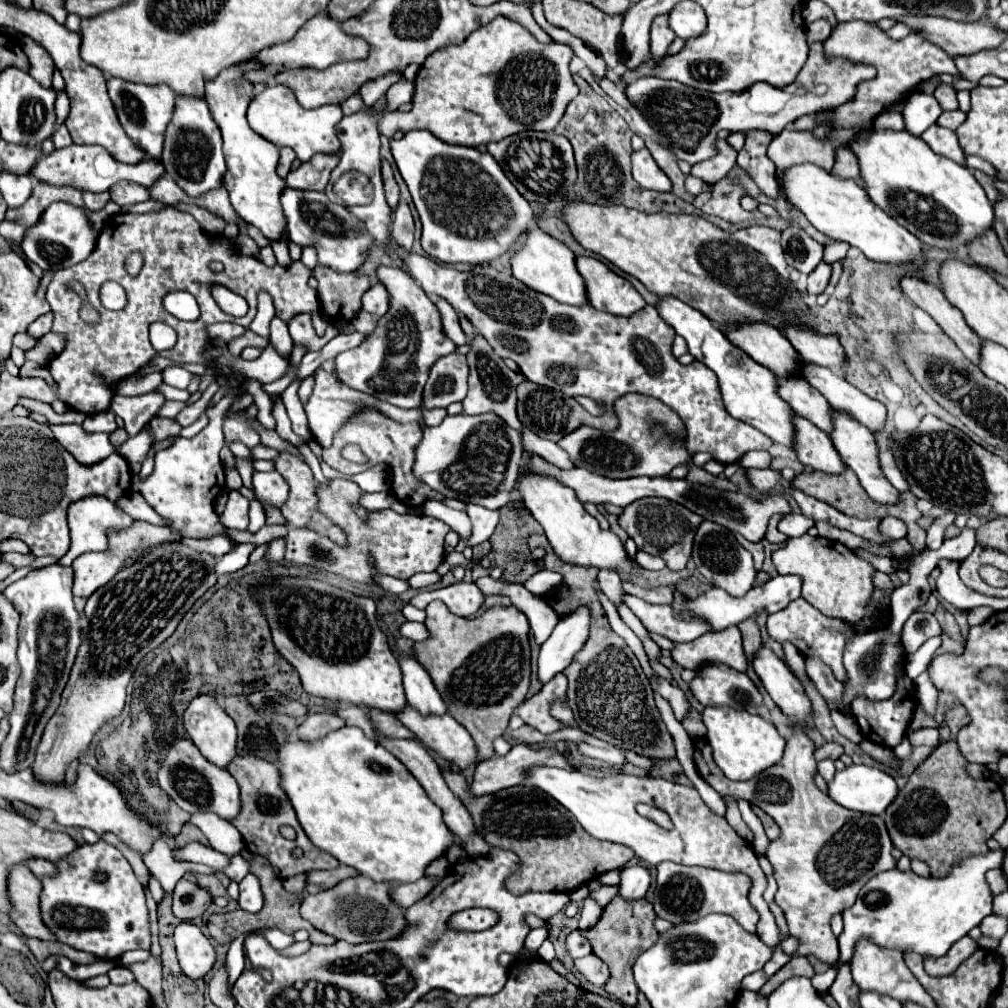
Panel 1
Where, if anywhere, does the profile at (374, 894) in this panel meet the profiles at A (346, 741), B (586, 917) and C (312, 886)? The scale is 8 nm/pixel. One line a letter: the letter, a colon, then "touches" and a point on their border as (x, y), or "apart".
A: touches (376, 880)
B: apart
C: touches (332, 885)

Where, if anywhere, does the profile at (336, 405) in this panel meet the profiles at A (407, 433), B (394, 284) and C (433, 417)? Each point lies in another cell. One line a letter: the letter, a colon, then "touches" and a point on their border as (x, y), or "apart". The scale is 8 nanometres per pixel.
A: touches (380, 412)
B: touches (373, 394)
C: touches (421, 418)

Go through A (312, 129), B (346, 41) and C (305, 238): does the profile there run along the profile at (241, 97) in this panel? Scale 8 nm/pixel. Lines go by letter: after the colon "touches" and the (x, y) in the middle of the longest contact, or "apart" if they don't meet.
A: touches (253, 129)
B: touches (250, 80)
C: touches (284, 214)

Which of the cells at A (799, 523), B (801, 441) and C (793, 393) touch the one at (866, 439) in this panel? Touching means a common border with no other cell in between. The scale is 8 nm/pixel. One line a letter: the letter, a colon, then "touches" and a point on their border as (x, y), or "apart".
A: apart
B: touches (836, 449)
C: touches (831, 420)

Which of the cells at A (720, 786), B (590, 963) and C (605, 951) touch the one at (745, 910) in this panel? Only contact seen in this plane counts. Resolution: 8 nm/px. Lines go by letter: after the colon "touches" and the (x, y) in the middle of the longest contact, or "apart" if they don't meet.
A: apart
B: apart
C: touches (653, 910)

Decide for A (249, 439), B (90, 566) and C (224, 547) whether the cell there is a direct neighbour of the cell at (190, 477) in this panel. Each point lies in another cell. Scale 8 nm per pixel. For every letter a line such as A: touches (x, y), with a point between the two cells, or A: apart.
A: touches (222, 429)
B: touches (176, 530)
C: touches (204, 538)

